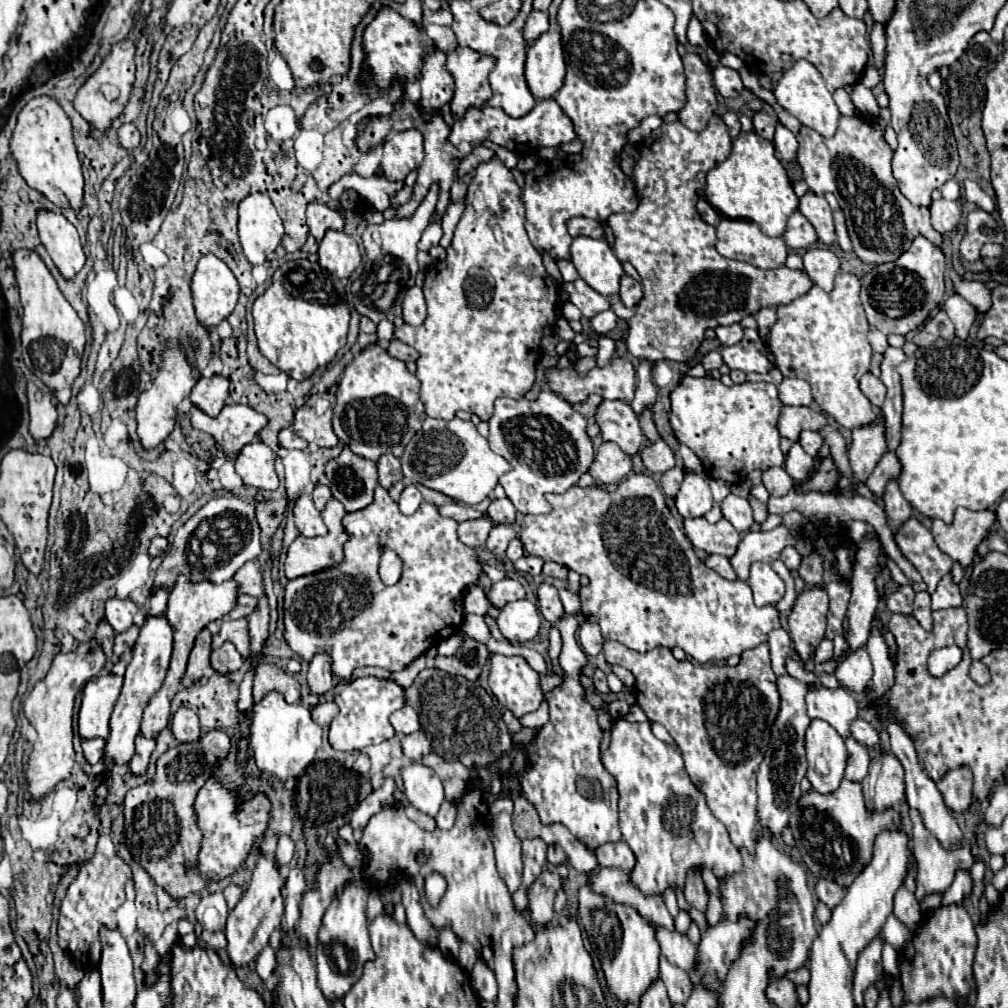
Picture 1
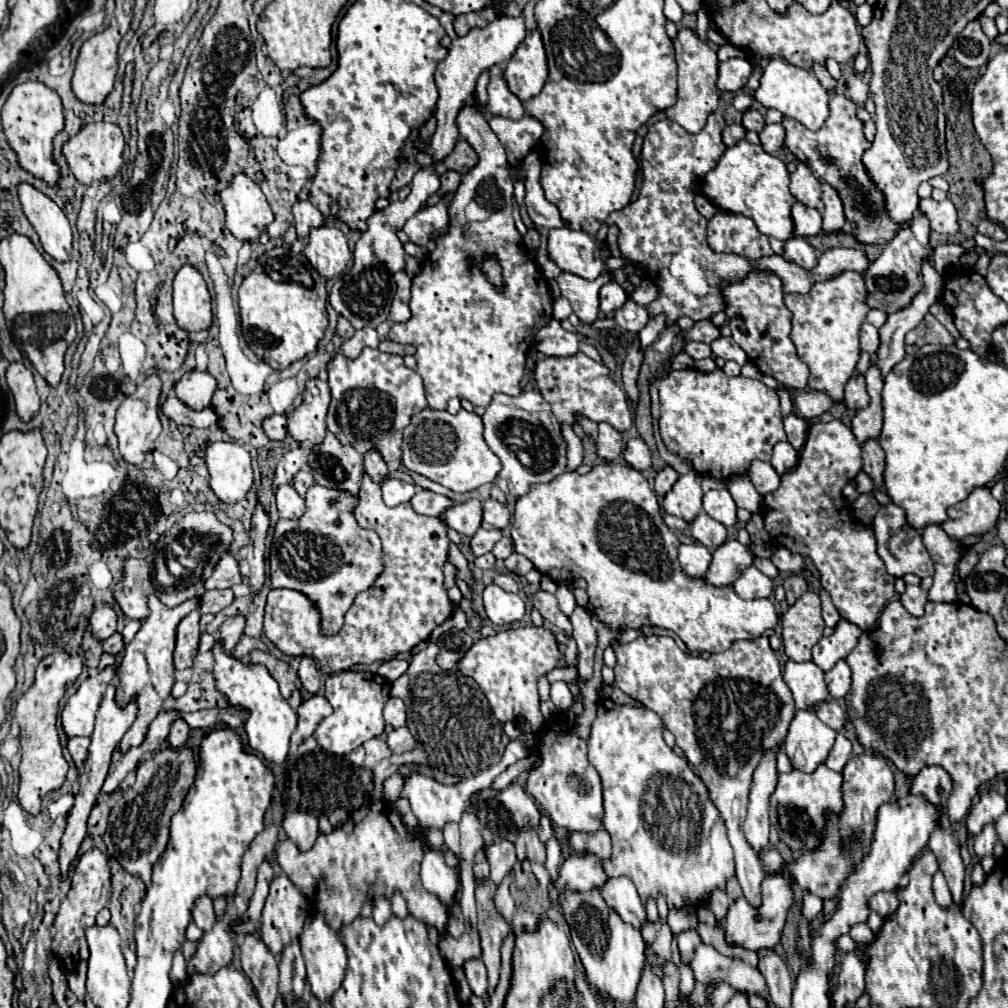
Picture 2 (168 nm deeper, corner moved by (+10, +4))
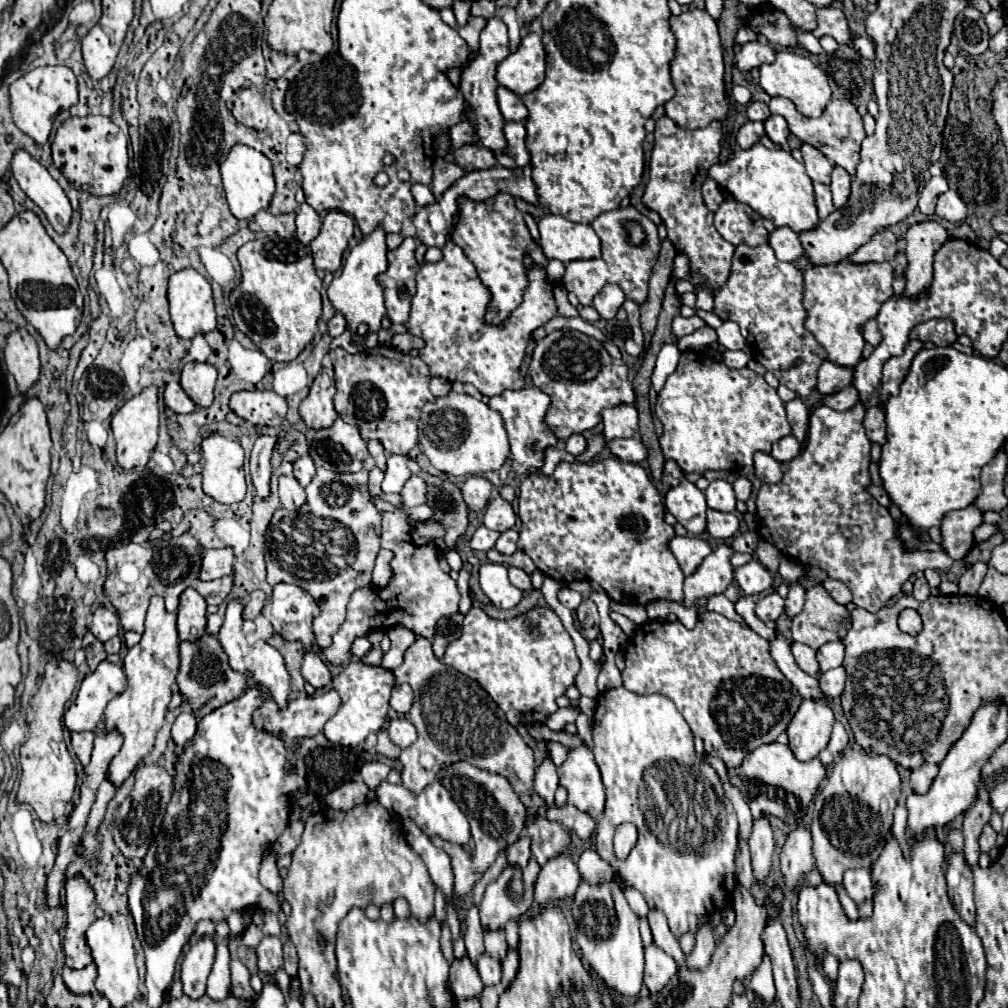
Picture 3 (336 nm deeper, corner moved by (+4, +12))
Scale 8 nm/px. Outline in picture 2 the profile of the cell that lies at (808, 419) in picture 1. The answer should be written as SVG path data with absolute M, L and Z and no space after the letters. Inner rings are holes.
M816 390L802 392L802 394L796 398L796 408L798 408L800 416L806 418L806 420L818 418L822 412L830 410L832 404L834 404L834 400L832 400L826 392L816 392Z

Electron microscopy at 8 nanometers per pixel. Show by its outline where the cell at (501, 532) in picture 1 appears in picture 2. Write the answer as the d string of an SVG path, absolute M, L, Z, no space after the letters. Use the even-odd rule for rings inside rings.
M480 528L480 530L472 536L472 542L470 542L472 554L474 554L474 556L482 556L482 554L490 552L500 538L502 538L502 532L500 532L500 530L484 530L484 528Z

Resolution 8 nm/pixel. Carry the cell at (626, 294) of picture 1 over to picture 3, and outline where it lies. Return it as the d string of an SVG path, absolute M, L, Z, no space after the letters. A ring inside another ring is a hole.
M606 284L602 288L602 292L594 298L592 306L600 312L600 316L604 320L612 320L624 300L626 300L626 296L618 284Z

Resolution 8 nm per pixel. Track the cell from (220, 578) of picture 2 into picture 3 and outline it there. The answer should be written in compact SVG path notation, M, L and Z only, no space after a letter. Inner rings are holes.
M220 548L220 550L206 550L202 556L202 572L200 580L216 580L222 576L234 574L234 550Z

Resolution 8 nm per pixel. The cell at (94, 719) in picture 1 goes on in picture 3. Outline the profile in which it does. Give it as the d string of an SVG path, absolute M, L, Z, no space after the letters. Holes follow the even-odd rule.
M108 660L100 662L98 668L80 684L80 690L64 714L64 724L68 730L96 730L98 722L104 716L106 704L126 688L126 674L120 664Z

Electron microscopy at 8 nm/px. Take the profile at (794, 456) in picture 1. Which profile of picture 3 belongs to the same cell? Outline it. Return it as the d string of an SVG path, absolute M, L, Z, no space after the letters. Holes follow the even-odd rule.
M784 436L782 440L778 440L772 446L772 452L770 454L778 462L788 462L788 460L792 460L792 458L796 458L800 454L800 442L794 436Z

